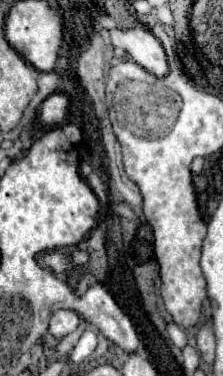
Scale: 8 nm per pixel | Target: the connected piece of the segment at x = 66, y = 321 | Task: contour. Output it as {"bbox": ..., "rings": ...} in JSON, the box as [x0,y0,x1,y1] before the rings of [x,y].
{"bbox":[48,310,80,338],"rings":[[[56,310],[52,314],[52,318],[50,318],[48,332],[54,338],[62,338],[62,336],[74,332],[76,326],[78,326],[78,322],[80,322],[80,318],[78,318],[78,314],[74,310]]]}

